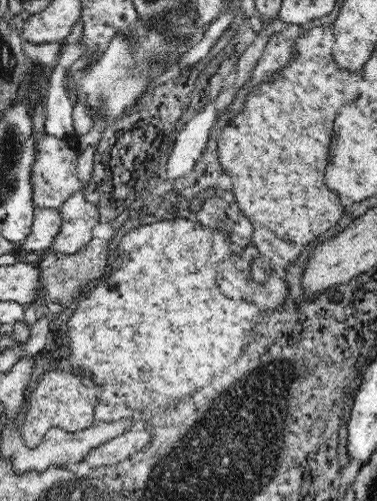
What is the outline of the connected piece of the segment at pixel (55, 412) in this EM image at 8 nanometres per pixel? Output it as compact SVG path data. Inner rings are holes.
M48 371L37 380L36 388L30 391L28 411L24 415L21 436L30 449L42 442L47 430L57 426L68 432L78 432L88 426L94 426L98 420L94 418L94 390L84 385L77 371Z

